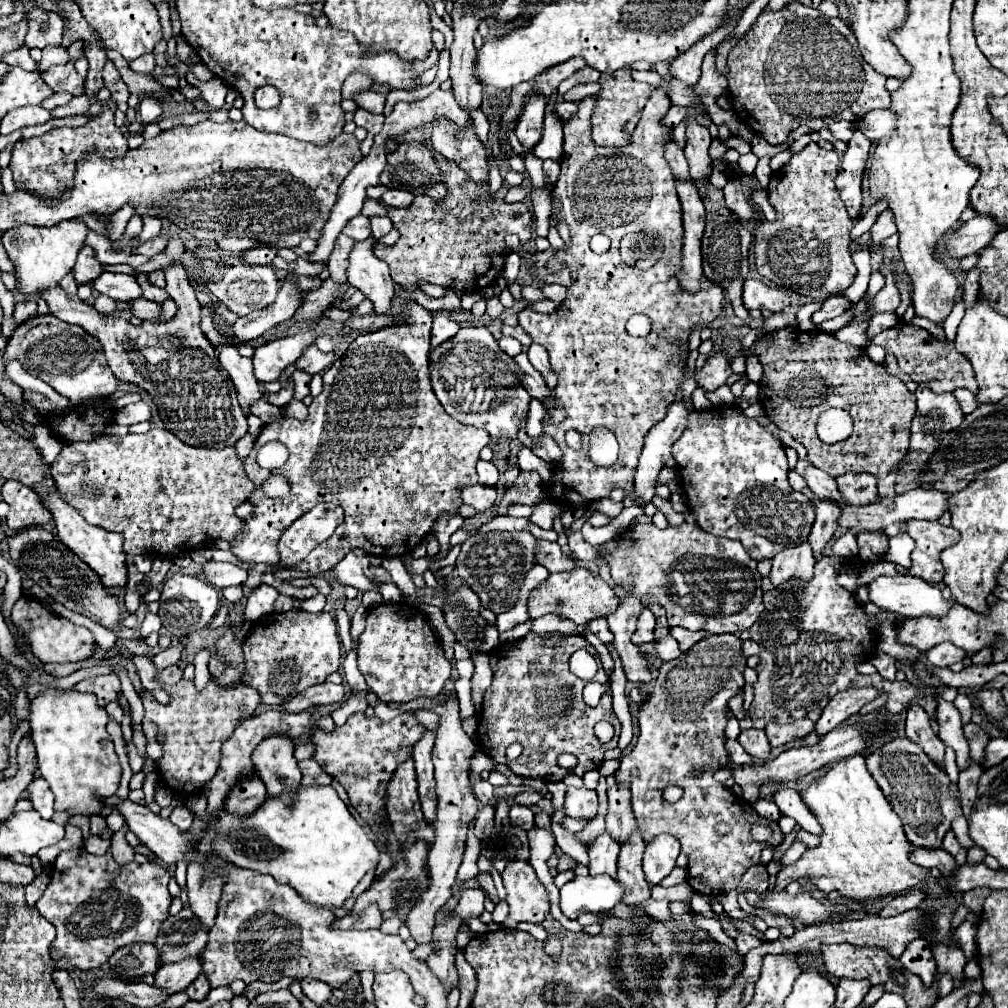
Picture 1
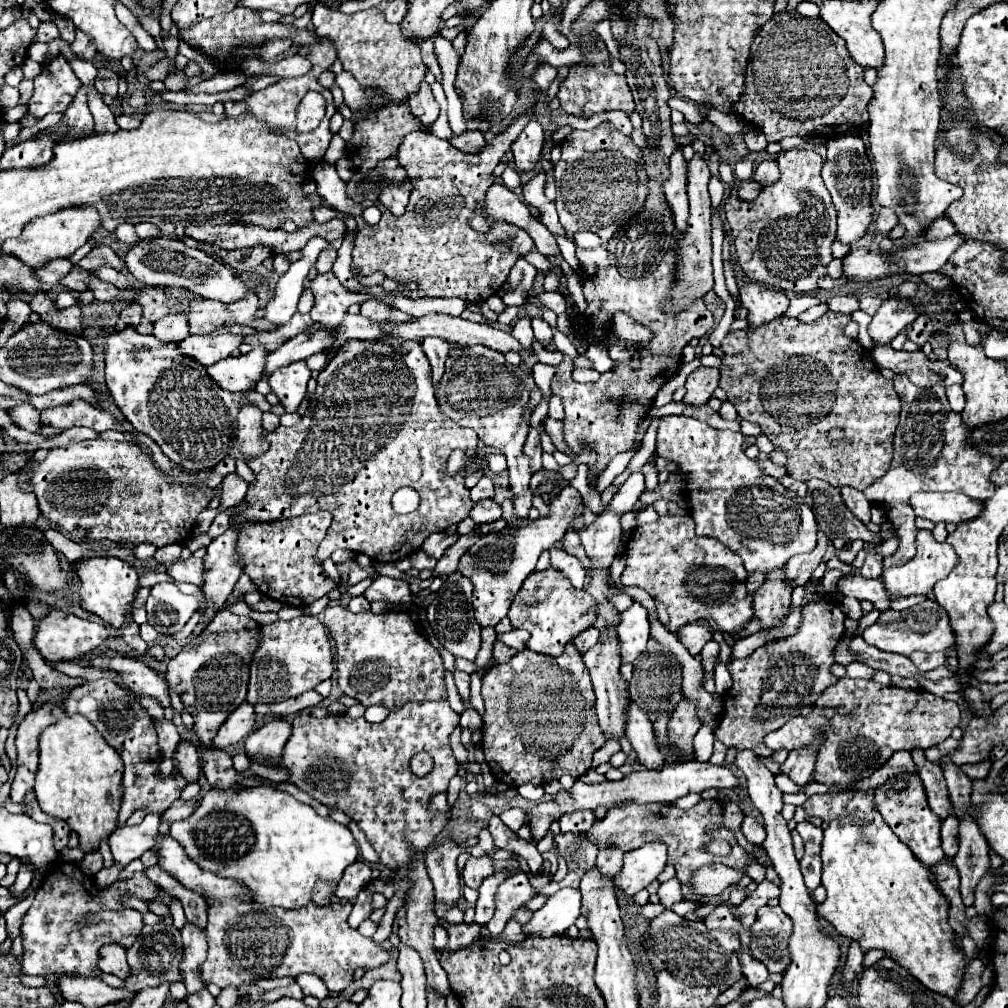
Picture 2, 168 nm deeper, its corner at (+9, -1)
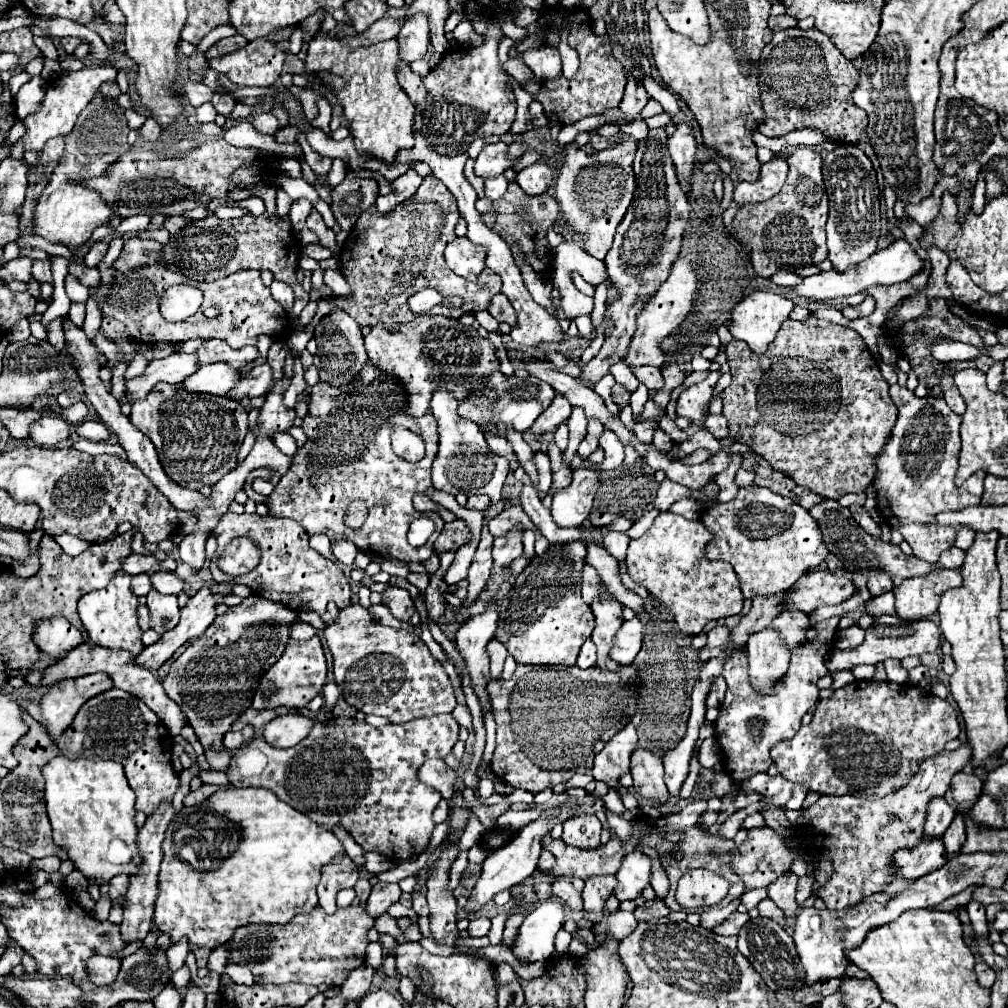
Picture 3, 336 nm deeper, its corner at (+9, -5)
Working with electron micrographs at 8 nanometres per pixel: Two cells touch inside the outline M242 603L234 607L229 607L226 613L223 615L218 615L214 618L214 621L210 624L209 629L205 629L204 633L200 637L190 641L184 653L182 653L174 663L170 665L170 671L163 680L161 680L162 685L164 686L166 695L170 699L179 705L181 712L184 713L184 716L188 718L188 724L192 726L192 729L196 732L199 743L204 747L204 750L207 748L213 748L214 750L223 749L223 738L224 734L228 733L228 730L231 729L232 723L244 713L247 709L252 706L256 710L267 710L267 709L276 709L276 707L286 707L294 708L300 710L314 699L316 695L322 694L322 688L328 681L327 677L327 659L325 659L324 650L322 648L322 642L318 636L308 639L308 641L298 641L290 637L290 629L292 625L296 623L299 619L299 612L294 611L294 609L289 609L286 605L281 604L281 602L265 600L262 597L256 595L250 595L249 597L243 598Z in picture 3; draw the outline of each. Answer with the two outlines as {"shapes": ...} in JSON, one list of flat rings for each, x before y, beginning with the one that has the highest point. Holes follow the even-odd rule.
{"shapes":[[[254,594,243,598,241,602,229,607,223,615,216,616,209,629,205,629,200,637,190,641,184,653,170,665,168,675,161,680,166,695,179,705,181,712,188,718,188,724,196,732,204,750,223,749,224,734,228,733,232,723,252,705,254,692,258,690,260,681,270,666,282,657,291,639,290,629,299,619,299,612,294,609]],[[318,636,308,641,290,639,282,657,264,674,258,690,254,692,252,708,256,710,276,709,276,707,300,710,322,694,322,688,328,681,327,659,325,659,322,642]]]}

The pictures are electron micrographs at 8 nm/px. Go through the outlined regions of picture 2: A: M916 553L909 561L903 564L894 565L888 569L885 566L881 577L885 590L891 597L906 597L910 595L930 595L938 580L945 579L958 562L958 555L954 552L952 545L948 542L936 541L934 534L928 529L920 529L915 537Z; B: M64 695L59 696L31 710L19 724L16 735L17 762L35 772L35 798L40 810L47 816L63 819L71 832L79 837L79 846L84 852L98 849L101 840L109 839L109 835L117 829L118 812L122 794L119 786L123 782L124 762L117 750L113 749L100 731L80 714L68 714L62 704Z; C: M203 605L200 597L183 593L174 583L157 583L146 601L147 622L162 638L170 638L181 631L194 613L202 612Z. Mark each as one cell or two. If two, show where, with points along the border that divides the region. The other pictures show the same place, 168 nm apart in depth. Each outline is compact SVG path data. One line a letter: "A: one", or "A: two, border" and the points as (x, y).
A: one
B: two, border (61, 703), (56, 702), (52, 706), (50, 715), (53, 721), (37, 738), (35, 772)
C: one

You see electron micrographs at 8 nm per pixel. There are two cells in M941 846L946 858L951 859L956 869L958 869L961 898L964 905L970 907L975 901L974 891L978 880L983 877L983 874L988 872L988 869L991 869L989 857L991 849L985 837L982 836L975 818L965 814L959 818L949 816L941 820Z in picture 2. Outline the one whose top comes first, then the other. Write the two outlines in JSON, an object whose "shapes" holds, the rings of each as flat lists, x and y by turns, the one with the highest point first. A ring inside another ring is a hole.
{"shapes":[[[968,814,959,817,959,851,952,862,958,869,959,890,966,907,974,904,974,891,978,880,991,869,990,852,991,849,982,836,975,818]],[[956,816,941,820,941,846,946,858,953,860,959,851,959,818]]]}

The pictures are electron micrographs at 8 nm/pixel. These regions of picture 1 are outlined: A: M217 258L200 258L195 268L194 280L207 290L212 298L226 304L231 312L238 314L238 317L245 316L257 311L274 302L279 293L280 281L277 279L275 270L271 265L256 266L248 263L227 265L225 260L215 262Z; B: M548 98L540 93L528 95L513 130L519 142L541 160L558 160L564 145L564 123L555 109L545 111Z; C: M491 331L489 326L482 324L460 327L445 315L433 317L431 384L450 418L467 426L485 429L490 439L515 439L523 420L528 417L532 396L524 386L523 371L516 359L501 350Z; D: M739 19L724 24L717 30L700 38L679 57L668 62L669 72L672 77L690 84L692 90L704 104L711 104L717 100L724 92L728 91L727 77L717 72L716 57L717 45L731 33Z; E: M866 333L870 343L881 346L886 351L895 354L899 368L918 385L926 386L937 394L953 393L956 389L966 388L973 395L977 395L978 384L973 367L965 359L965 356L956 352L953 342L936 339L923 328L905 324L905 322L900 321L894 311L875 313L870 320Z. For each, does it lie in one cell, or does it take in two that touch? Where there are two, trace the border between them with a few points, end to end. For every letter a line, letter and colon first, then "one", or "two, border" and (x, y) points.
A: one
B: two, border (545, 111), (542, 117), (541, 139), (531, 151)
C: two, border (460, 327), (455, 335), (432, 349)
D: two, border (715, 47), (704, 56), (701, 62), (699, 79), (692, 87)
E: two, border (900, 321), (894, 327), (881, 331), (870, 341)

